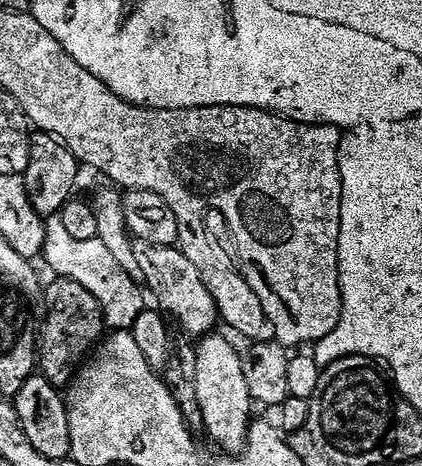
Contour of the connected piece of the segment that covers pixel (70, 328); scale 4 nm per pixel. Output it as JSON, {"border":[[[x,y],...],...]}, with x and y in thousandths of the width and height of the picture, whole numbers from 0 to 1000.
{"border":[[[137,597],[126,612],[104,618],[104,650],[107,704],[92,710],[92,796],[123,830],[154,835],[171,824],[173,807],[251,717],[249,680],[235,646],[197,614],[164,599]]]}

